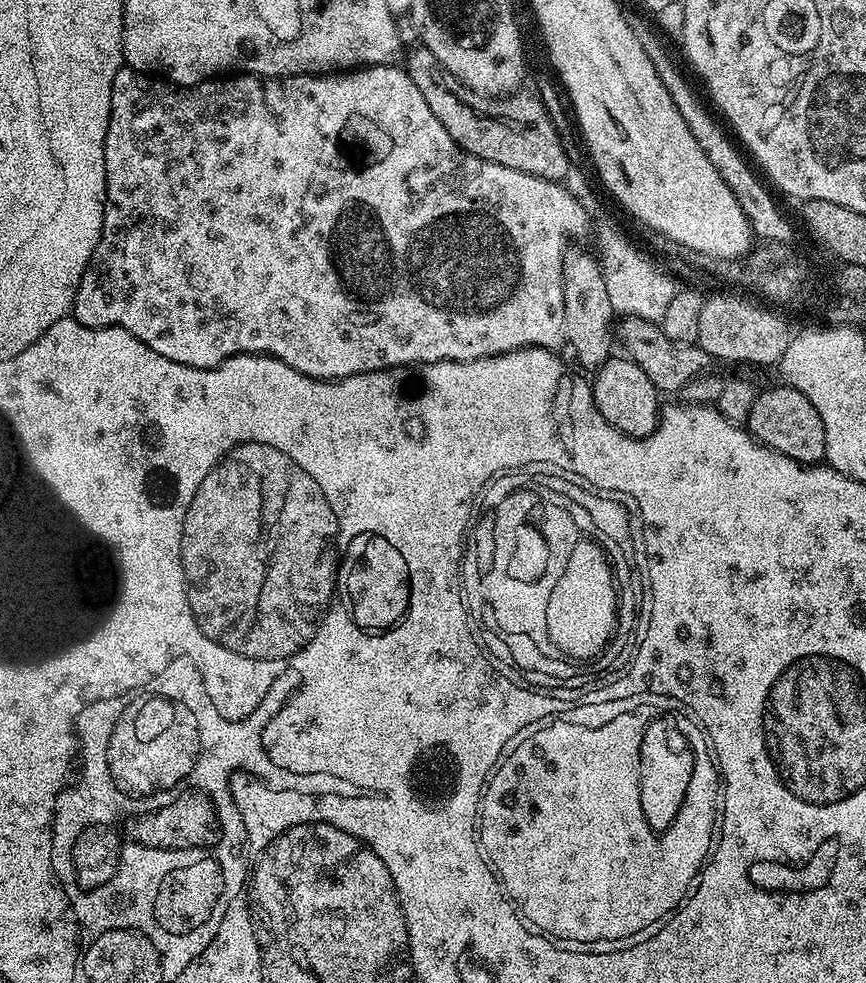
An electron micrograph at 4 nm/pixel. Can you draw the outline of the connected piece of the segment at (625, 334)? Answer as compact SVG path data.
M625 315L620 321L618 340L619 343L620 340L624 343L625 350L623 349L623 351L626 353L627 359L633 360L646 373L646 378L650 378L650 382L654 382L657 393L679 393L680 388L686 386L686 382L709 371L710 358L706 354L706 350L691 344L678 345L670 342L670 338L666 338L666 334L660 329L659 323L652 323L638 316L630 315Z

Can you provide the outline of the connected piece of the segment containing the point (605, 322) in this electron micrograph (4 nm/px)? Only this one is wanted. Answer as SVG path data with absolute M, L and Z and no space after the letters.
M576 246L564 254L562 270L562 298L564 299L564 335L567 347L576 351L576 360L584 368L595 370L602 367L613 355L614 311L606 292L606 278L600 261L591 252L583 252Z

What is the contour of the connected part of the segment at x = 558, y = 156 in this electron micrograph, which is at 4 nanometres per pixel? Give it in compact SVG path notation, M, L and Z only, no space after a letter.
M416 46L407 54L409 54L408 64L406 63L408 76L414 82L414 86L418 86L422 98L426 98L426 106L430 106L434 118L438 118L438 122L442 122L442 126L446 126L446 134L450 134L450 138L454 138L454 142L459 148L465 148L467 152L486 162L494 162L498 166L510 166L510 170L525 172L543 180L560 182L565 179L563 176L570 172L570 165L566 152L562 148L562 142L559 141L556 133L554 122L549 118L541 99L532 94L531 96L512 94L507 98L480 96L464 87L454 74L447 72L438 62L438 58L434 58L434 54L430 54L428 48Z

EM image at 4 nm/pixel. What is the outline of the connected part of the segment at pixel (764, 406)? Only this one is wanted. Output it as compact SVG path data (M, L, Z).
M779 387L757 391L746 423L748 431L767 448L786 454L786 458L794 458L799 464L821 463L826 450L826 430L822 430L818 410L814 410L810 398L796 388Z

